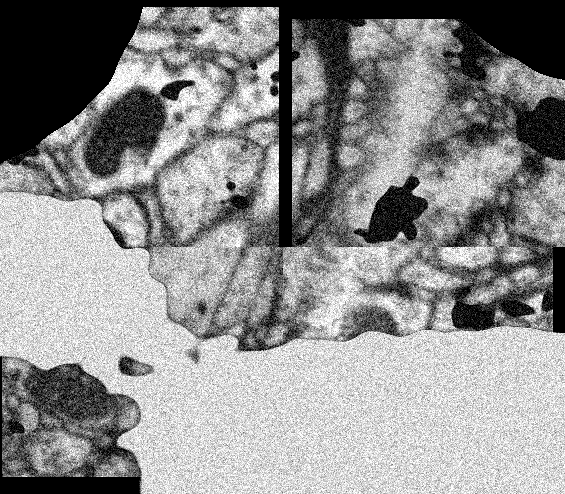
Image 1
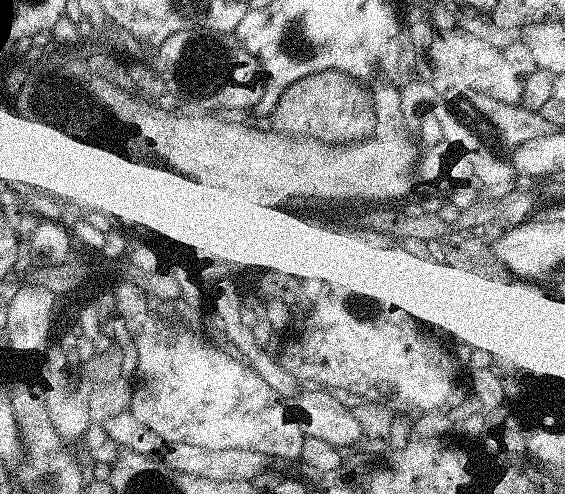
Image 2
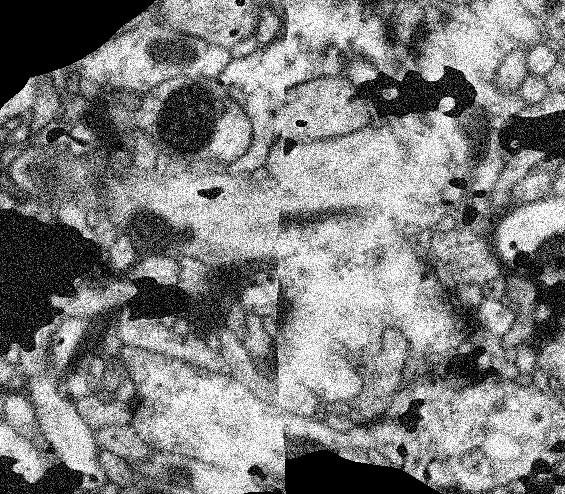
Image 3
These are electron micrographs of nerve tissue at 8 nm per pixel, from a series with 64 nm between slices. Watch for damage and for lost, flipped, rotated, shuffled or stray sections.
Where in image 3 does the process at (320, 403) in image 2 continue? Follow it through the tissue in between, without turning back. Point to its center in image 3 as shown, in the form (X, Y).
(328, 373)

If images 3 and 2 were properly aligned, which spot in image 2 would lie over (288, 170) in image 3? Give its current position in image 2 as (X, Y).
(291, 168)

